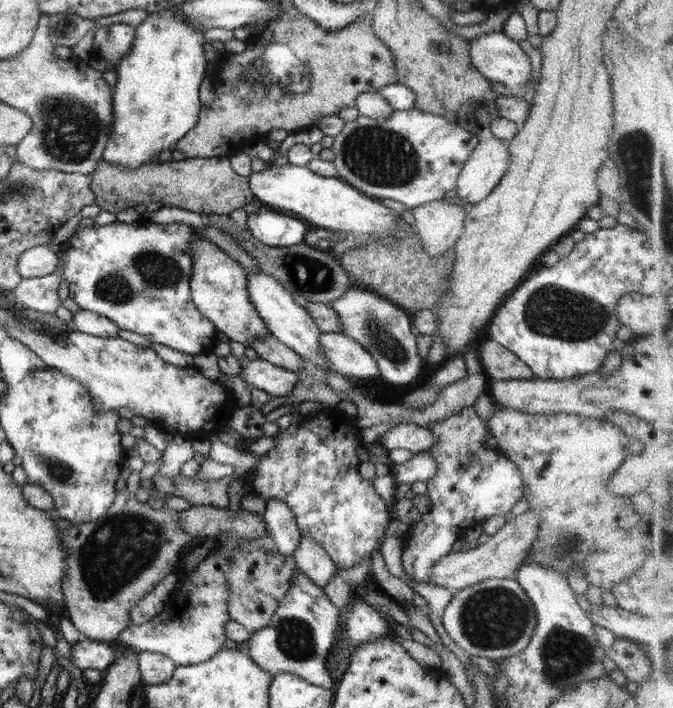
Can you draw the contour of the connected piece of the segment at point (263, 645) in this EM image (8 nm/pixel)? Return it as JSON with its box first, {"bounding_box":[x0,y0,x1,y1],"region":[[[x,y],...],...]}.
{"bounding_box":[248,571,340,688],"region":[[[302,571],[293,572],[293,581],[280,601],[270,624],[253,631],[248,640],[251,659],[271,677],[282,672],[306,680],[314,686],[334,688],[334,682],[326,667],[326,660],[336,632],[340,632],[340,609],[330,600],[321,586],[310,580]]]}

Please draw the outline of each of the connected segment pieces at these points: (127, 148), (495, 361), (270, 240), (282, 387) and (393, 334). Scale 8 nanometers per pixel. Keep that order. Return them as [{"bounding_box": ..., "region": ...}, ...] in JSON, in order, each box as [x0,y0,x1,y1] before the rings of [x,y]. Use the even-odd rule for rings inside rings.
[{"bounding_box":[103,7,210,168],"region":[[[168,7],[157,13],[149,13],[149,15],[135,27],[135,37],[130,50],[119,60],[114,69],[117,71],[117,83],[113,86],[113,124],[111,124],[111,133],[106,143],[103,158],[111,163],[117,164],[119,167],[138,168],[144,163],[148,163],[154,156],[161,154],[163,150],[170,149],[178,142],[187,132],[190,132],[199,119],[199,112],[202,108],[202,103],[199,99],[199,88],[203,78],[209,73],[210,63],[206,60],[204,53],[204,37],[205,30],[196,28],[188,24],[180,13],[175,11],[174,7]]]},{"bounding_box":[477,339,536,380],"region":[[[492,339],[479,344],[477,356],[490,380],[536,378],[532,369],[523,360]]]},{"bounding_box":[246,205,306,246],"region":[[[261,205],[258,212],[246,220],[248,232],[268,246],[292,246],[304,243],[306,224],[302,220],[280,214]]]},{"bounding_box":[240,357,299,398],"region":[[[260,357],[254,360],[246,358],[240,376],[250,388],[259,388],[279,398],[290,394],[299,379],[299,375],[294,371],[279,367]]]},{"bounding_box":[329,285,426,386],"region":[[[352,285],[344,295],[329,302],[339,316],[340,334],[362,345],[377,362],[379,376],[389,385],[405,386],[416,382],[426,370],[412,334],[412,315],[383,296]]]}]

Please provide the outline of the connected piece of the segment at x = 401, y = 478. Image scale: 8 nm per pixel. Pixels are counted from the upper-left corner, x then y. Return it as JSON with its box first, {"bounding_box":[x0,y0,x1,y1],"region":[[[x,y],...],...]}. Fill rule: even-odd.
{"bounding_box":[390,451,437,485],"region":[[[426,451],[415,453],[404,463],[391,464],[390,474],[398,485],[426,482],[434,478],[437,471],[437,462]]]}

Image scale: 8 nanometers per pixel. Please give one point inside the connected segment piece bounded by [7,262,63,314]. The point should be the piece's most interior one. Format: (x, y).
(40, 293)

